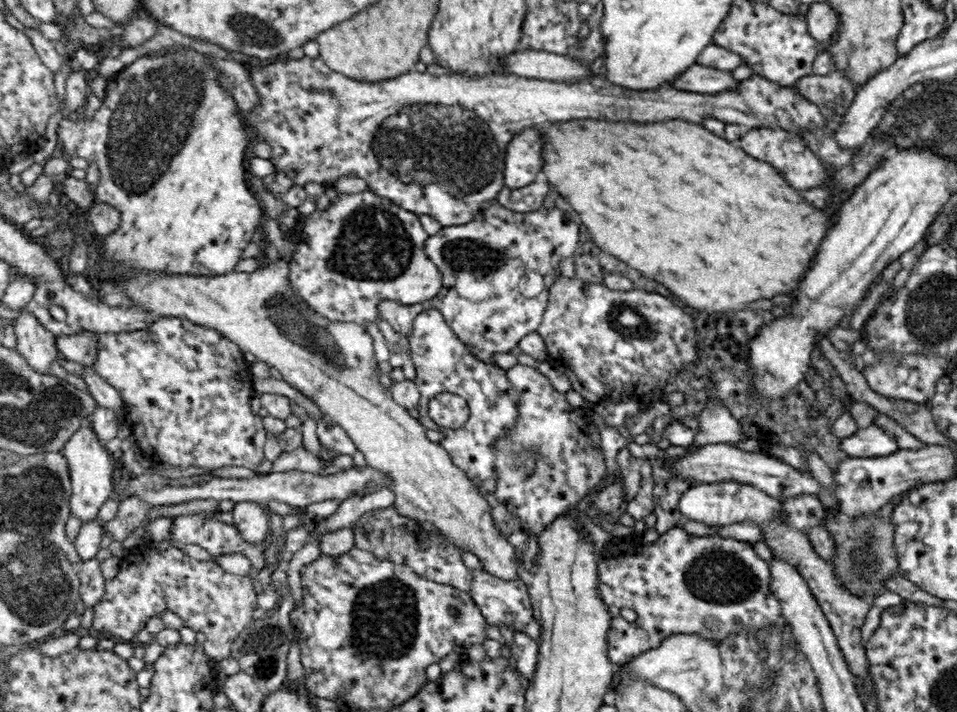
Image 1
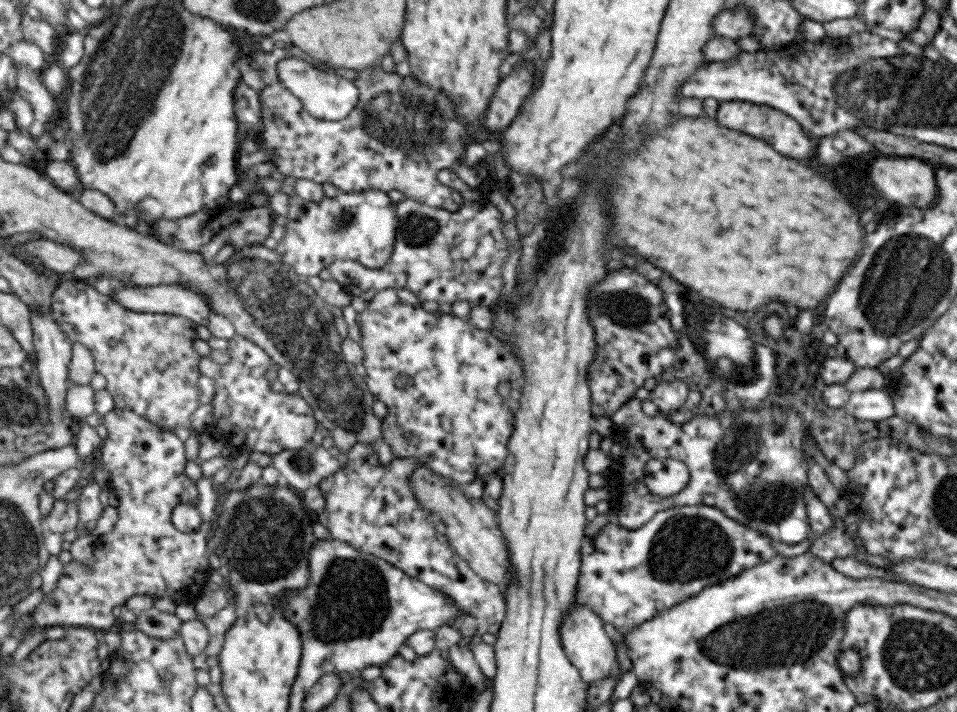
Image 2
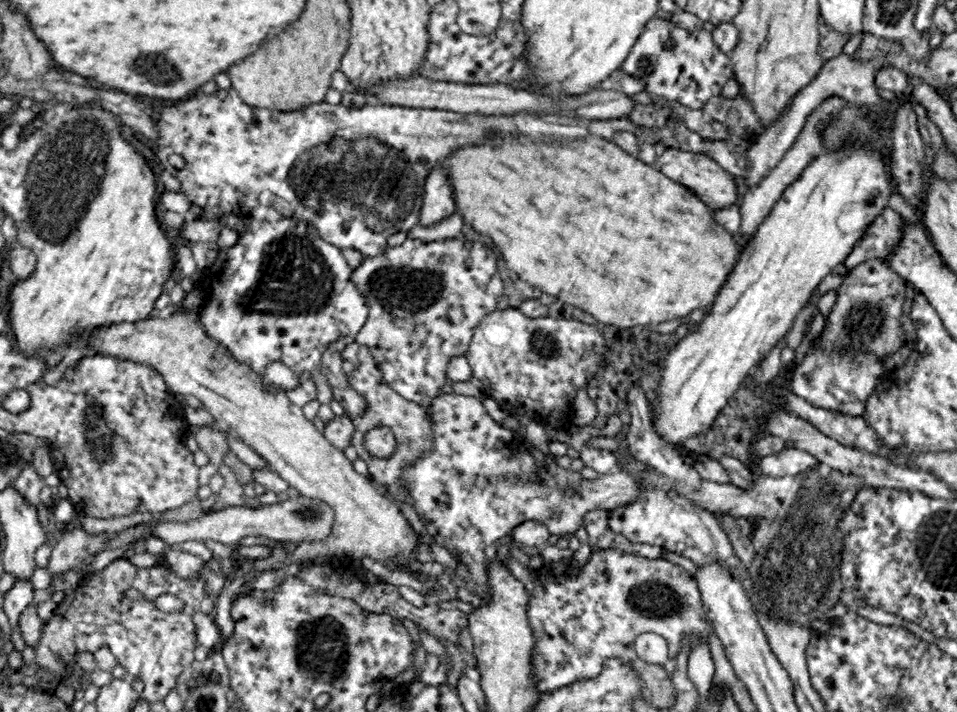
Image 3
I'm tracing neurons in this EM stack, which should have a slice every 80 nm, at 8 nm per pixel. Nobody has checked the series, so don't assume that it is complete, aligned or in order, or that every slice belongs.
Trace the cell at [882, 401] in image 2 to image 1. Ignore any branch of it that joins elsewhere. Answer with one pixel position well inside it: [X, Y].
[869, 442]

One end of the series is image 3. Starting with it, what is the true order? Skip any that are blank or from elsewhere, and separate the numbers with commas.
3, 1, 2

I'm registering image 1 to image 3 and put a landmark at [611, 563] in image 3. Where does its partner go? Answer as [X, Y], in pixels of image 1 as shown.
[677, 539]

